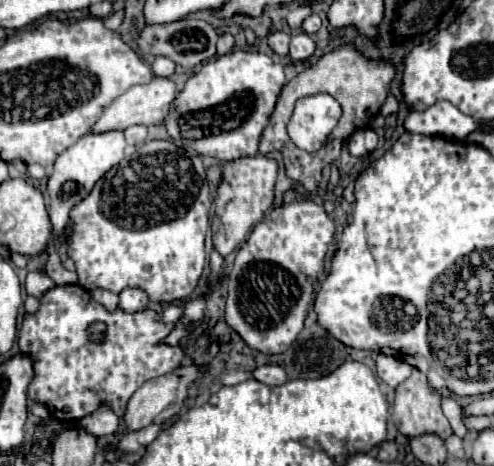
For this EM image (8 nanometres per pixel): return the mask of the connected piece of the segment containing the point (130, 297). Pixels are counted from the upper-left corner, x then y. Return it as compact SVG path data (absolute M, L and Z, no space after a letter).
M124 288L120 294L118 294L120 302L118 302L118 308L124 310L124 312L142 312L146 310L148 306L148 296L138 290L138 288Z

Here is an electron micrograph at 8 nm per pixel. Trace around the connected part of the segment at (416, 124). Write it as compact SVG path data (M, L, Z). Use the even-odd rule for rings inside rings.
M442 100L422 112L412 110L404 120L404 128L412 134L428 134L428 136L438 134L446 138L464 140L478 126L472 116L460 112L454 104Z

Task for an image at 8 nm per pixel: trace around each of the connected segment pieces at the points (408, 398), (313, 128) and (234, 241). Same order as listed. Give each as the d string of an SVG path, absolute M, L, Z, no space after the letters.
M412 370L410 378L404 380L398 388L396 388L396 398L394 398L394 412L392 412L392 420L394 424L398 426L398 430L402 434L406 434L408 438L416 436L416 432L436 432L440 438L448 438L452 434L452 428L446 420L446 416L442 414L442 408L440 408L440 400L442 396L450 396L450 390L440 390L440 394L434 394L430 392L430 386L428 386L428 380L426 376L420 372L420 370Z
M328 94L300 98L288 124L290 138L298 148L306 152L318 152L324 146L326 136L338 124L340 116L340 104L336 104L336 100L332 100Z
M266 156L238 158L226 162L222 172L222 182L216 194L216 212L212 218L212 242L214 250L222 256L234 252L250 234L250 230L264 218L264 212L274 202L274 182L276 182L276 160L268 160Z

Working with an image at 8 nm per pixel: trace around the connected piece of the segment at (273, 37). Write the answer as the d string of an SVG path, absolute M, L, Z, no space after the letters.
M272 32L268 36L268 46L274 50L274 54L278 56L288 56L288 44L290 44L290 36L284 32Z

